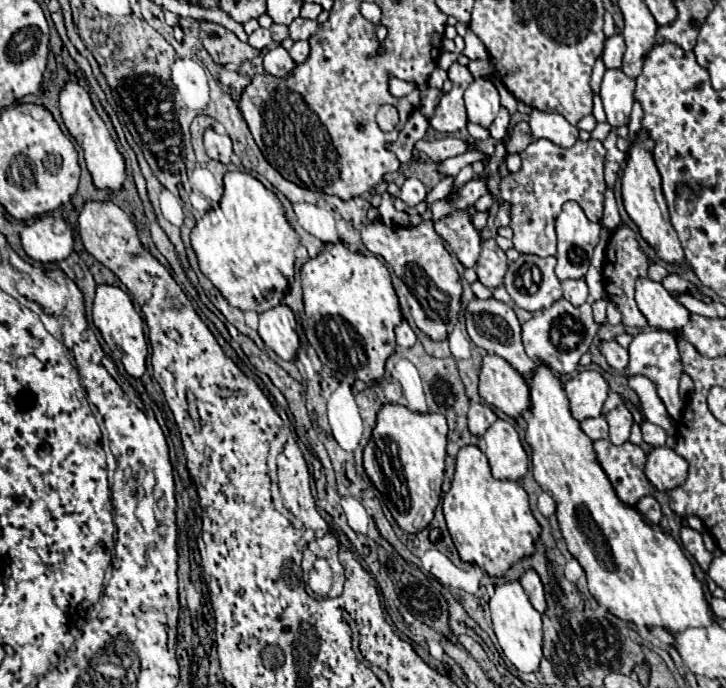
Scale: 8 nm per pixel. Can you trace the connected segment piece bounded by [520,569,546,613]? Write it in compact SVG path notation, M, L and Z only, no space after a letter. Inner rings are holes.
M526 569L524 575L520 577L520 583L522 583L524 591L528 593L530 603L534 605L534 609L540 611L540 613L544 613L546 611L546 599L544 599L544 587L540 583L538 573L534 569Z

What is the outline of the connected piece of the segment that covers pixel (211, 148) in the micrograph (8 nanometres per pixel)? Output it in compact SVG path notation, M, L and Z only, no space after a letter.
M206 129L206 131L204 131L204 149L206 149L206 153L208 153L212 159L216 159L216 161L220 161L220 163L224 163L224 165L230 163L232 141L230 141L228 135L220 135L220 133L216 133L214 129Z

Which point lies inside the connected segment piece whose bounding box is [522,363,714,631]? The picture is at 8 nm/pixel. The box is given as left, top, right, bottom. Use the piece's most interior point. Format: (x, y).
(637, 571)

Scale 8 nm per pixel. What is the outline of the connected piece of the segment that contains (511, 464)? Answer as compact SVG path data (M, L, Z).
M496 419L484 433L486 457L496 479L520 481L528 471L528 455L520 443L520 437L512 423Z

